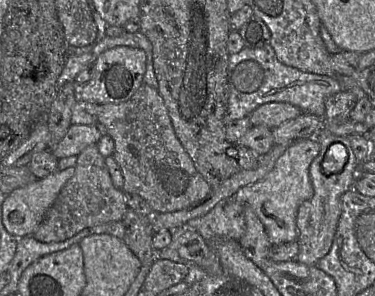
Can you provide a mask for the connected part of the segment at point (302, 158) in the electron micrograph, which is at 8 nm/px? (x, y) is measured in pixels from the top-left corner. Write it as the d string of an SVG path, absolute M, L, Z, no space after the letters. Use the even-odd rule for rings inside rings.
M315 137L295 140L288 144L285 152L276 161L271 172L255 183L240 188L234 198L244 205L250 205L262 221L272 246L297 241L297 214L303 202L313 197L314 189L310 166L320 152Z

